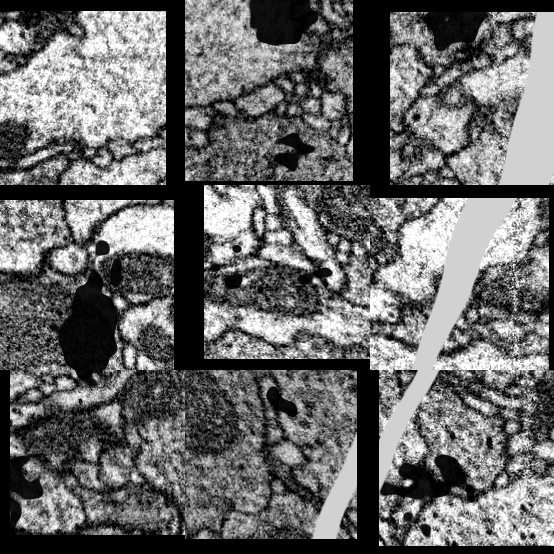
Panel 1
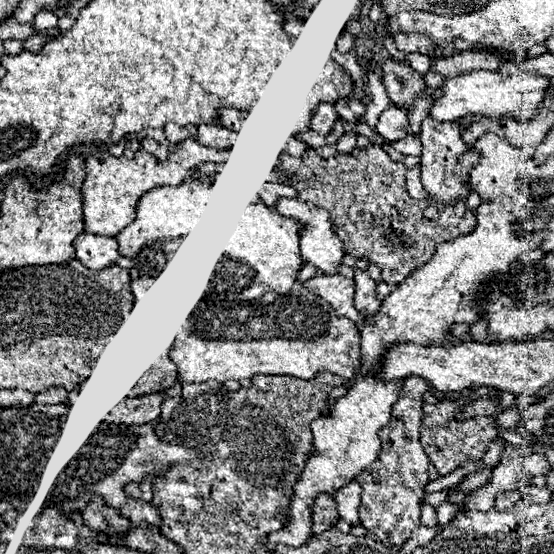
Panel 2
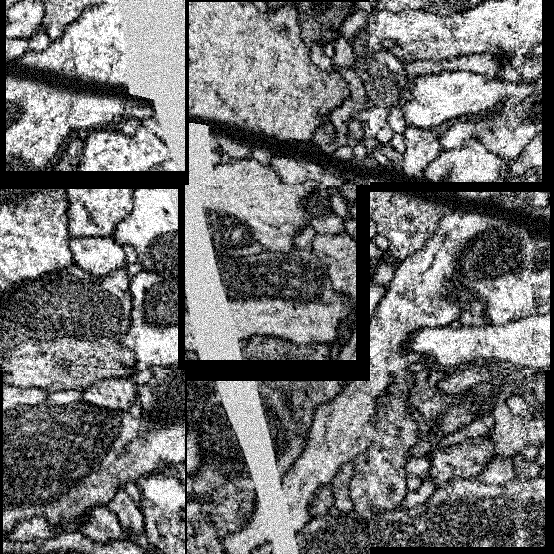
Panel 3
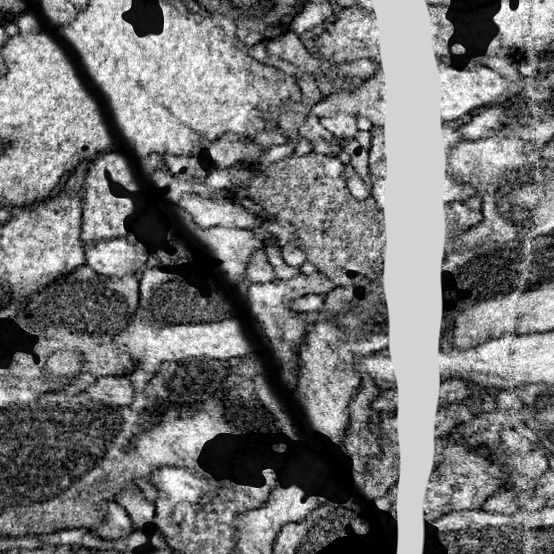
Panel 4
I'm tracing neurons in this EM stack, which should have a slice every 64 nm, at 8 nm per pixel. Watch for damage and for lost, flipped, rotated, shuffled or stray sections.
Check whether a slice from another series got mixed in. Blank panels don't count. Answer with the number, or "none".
none

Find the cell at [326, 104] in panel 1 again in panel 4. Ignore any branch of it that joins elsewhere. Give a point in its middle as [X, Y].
[344, 127]

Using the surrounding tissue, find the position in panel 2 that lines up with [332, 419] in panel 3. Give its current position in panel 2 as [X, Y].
[332, 434]

